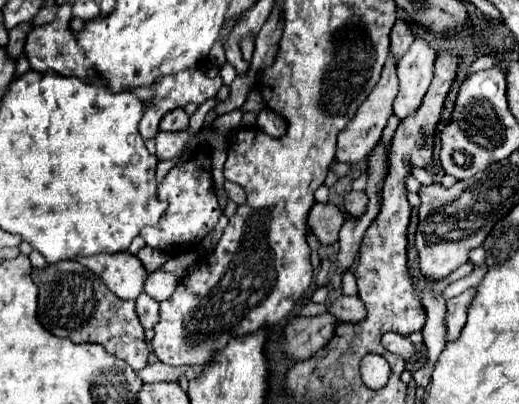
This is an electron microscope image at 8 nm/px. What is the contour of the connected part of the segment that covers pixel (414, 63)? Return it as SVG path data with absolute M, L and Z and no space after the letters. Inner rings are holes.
M414 38L408 52L398 62L400 92L394 100L394 114L398 118L410 116L420 104L432 82L434 48L424 38Z

